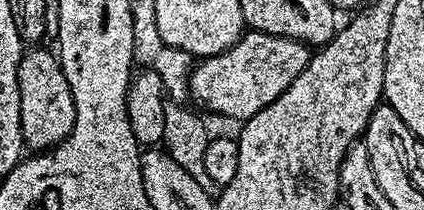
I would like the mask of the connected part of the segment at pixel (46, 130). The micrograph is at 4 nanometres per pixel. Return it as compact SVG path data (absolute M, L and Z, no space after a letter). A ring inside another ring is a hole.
M41 49L26 50L19 61L21 138L24 146L33 153L57 147L75 125L75 101L71 97L71 85L67 85L60 58L54 52L52 55L49 51L37 50Z

